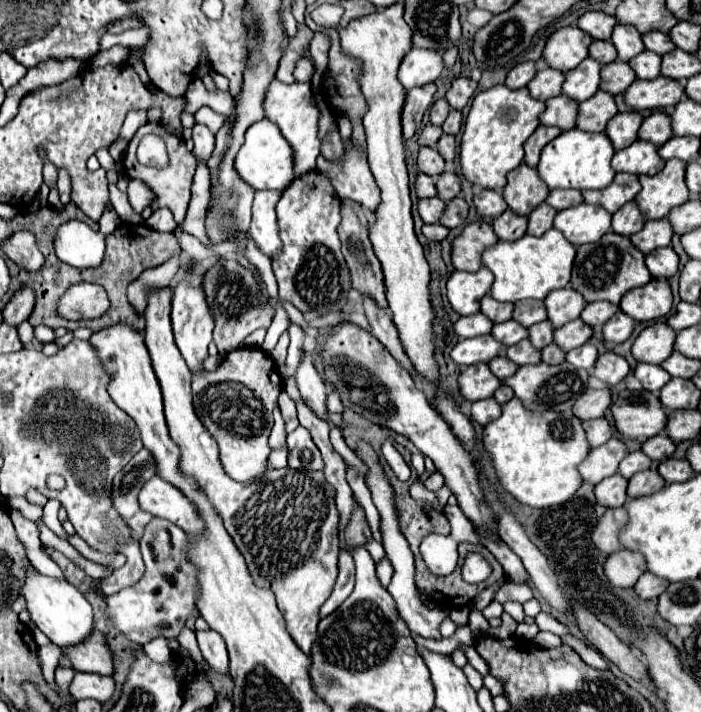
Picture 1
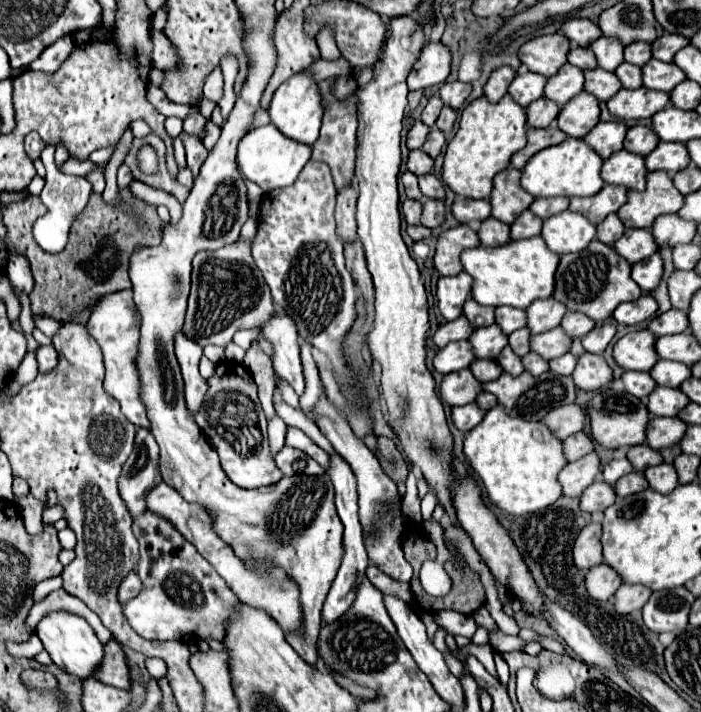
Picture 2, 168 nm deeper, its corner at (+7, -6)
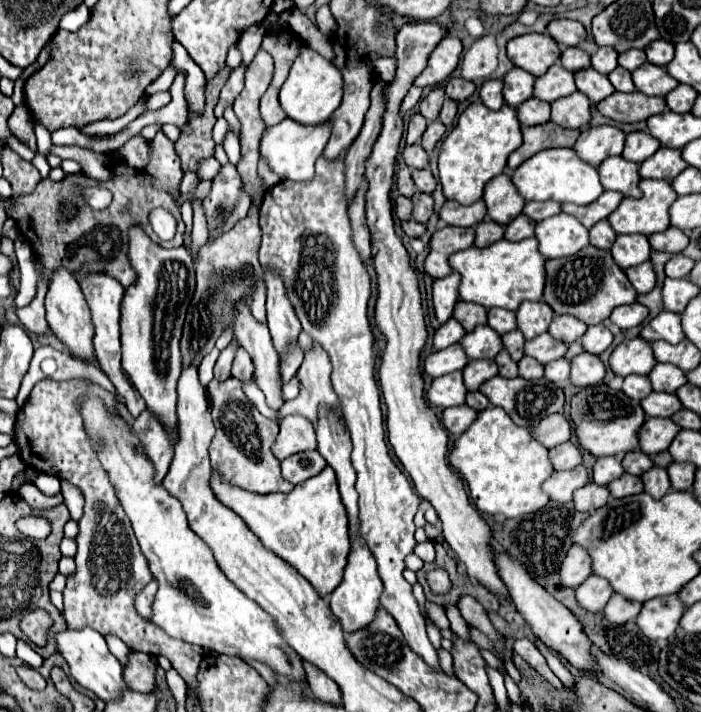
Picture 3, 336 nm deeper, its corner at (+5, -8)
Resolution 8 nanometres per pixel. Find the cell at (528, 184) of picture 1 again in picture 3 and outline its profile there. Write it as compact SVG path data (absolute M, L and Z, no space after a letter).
M508 174L492 178L484 186L482 200L486 202L488 218L502 226L506 226L512 218L516 218L524 208L524 198L516 192L516 186L512 184Z

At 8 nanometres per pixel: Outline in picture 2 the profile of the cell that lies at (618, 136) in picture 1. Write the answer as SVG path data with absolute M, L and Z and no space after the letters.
M614 120L614 122L598 122L584 136L584 142L588 146L592 146L606 160L610 154L624 148L622 142L626 138L626 132L628 132L628 128L626 128L624 122L618 122L618 120Z

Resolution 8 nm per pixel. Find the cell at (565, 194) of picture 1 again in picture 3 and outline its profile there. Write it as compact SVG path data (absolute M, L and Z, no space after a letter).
M548 200L548 202L526 202L526 206L524 206L522 212L524 212L528 218L532 218L534 222L542 222L542 220L546 220L546 218L550 218L550 216L560 214L562 210L560 210L560 204L558 204L558 202Z

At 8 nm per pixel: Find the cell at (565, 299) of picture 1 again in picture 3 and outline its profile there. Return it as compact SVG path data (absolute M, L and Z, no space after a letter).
M522 302L516 310L516 324L518 330L524 334L526 340L532 340L538 334L544 334L548 330L548 324L552 322L552 308L544 302Z

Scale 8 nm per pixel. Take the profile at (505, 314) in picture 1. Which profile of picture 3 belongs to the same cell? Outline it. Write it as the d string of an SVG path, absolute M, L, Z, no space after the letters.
M456 302L454 314L452 314L466 332L472 332L476 326L486 324L486 308L480 304L468 304L468 302Z

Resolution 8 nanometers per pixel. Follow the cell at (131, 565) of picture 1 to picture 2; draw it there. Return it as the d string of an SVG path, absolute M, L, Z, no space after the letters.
M130 572L128 578L126 578L126 582L122 582L120 588L118 588L118 600L120 602L126 602L126 600L134 598L140 590L142 590L142 582L140 582L138 574L136 572Z

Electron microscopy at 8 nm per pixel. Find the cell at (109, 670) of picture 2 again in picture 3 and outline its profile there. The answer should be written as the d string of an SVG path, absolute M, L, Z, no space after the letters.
M130 652L128 666L124 666L124 678L128 682L128 688L136 692L152 692L156 688L156 668L156 656Z

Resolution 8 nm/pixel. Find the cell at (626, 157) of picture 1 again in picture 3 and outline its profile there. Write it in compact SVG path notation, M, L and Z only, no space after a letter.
M612 156L598 166L598 174L604 190L616 190L630 198L642 196L638 190L638 166L634 162L628 162L622 156Z

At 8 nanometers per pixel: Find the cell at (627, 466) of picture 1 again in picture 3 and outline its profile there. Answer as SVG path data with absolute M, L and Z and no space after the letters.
M614 456L598 458L594 468L592 468L592 482L606 486L608 482L616 480L622 472L624 472L624 468L622 468L622 464Z

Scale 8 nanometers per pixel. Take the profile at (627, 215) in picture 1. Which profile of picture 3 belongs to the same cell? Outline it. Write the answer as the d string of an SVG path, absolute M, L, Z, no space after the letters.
M600 220L590 228L590 244L602 250L608 250L616 240L616 232L610 228L608 220Z

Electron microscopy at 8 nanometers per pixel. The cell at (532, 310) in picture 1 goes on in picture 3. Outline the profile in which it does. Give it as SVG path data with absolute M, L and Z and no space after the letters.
M490 308L488 310L488 326L492 326L492 330L496 330L502 336L516 328L516 316L514 316L514 312L504 310L504 308Z

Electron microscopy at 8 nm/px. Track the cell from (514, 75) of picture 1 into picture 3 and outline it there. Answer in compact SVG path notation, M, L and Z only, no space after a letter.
M486 80L480 88L480 100L490 108L490 110L500 110L504 104L502 98L502 80Z

